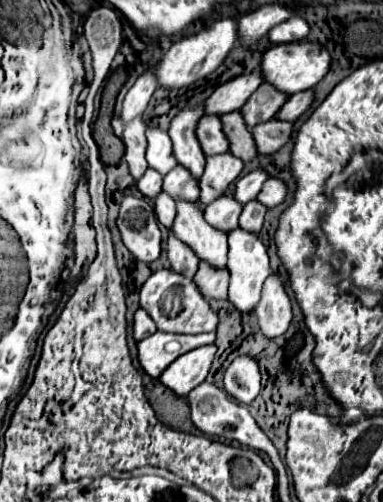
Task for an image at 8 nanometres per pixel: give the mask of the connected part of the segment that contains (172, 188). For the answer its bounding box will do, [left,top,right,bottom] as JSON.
[164,164,198,200]

